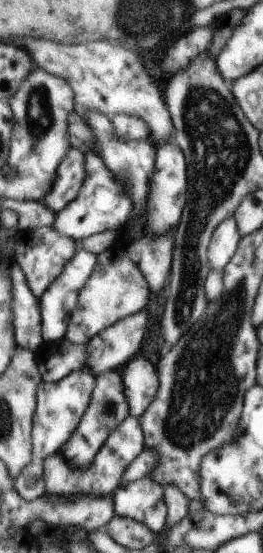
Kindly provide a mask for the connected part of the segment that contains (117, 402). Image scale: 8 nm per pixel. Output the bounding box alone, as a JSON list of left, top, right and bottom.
[60,372,129,468]

